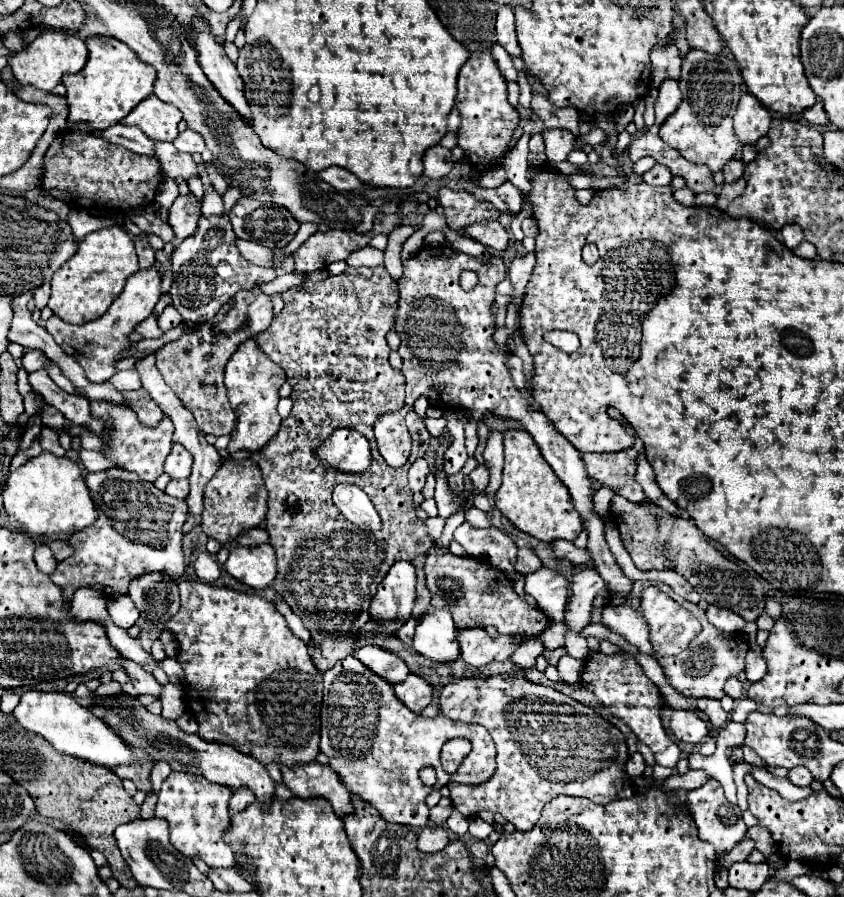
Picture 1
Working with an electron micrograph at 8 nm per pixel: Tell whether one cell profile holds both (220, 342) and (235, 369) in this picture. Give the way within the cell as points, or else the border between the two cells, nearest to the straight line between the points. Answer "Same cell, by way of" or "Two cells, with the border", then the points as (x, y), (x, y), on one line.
Two cells, with the border (235, 424), (236, 415), (232, 410), (225, 383), (225, 367), (229, 357), (232, 357), (232, 354), (244, 340), (247, 340), (249, 337), (257, 337)

